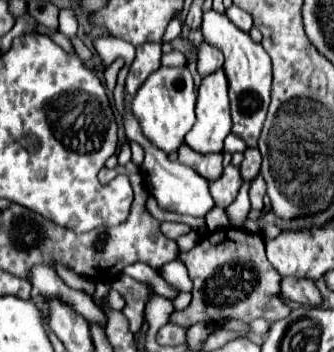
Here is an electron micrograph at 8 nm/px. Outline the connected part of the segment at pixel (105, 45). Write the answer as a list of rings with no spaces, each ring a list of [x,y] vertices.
[[[99,38],[95,40],[95,50],[103,58],[103,64],[109,66],[113,60],[117,60],[121,54],[135,54],[135,46],[131,46],[125,40],[119,38]]]

